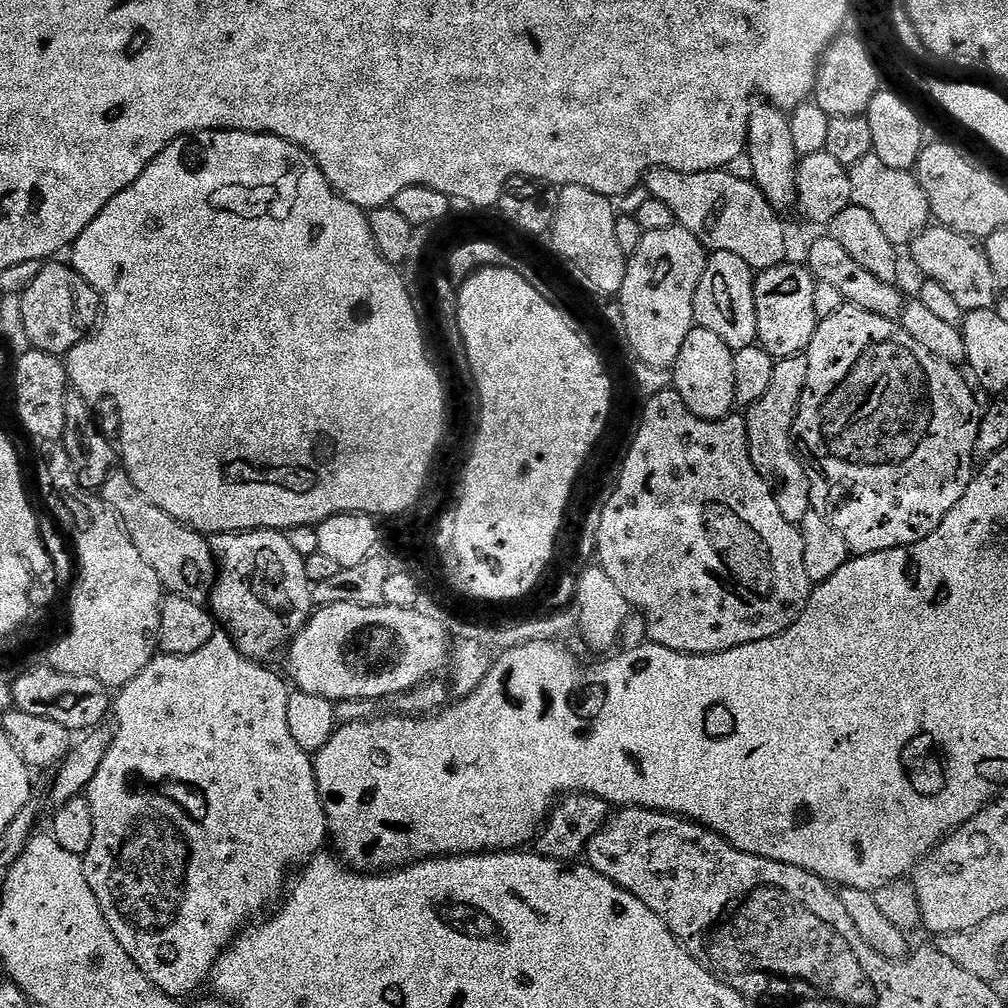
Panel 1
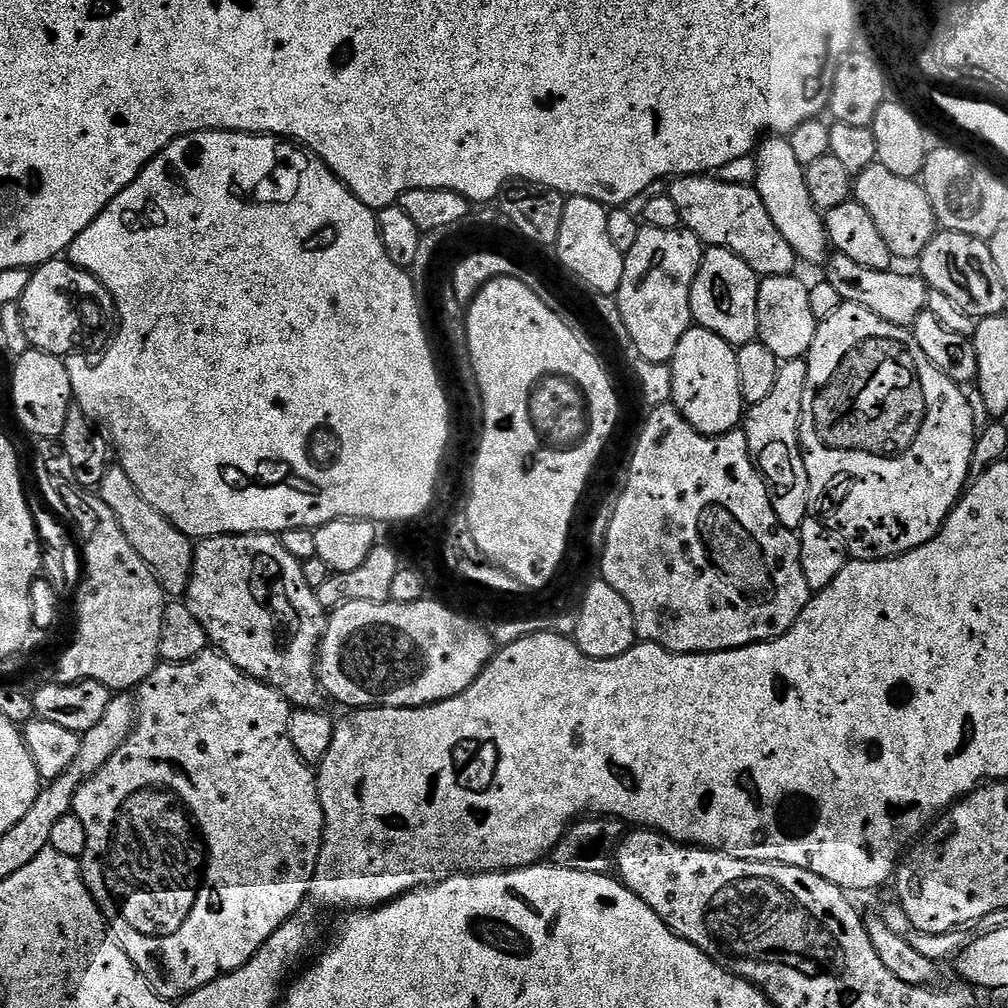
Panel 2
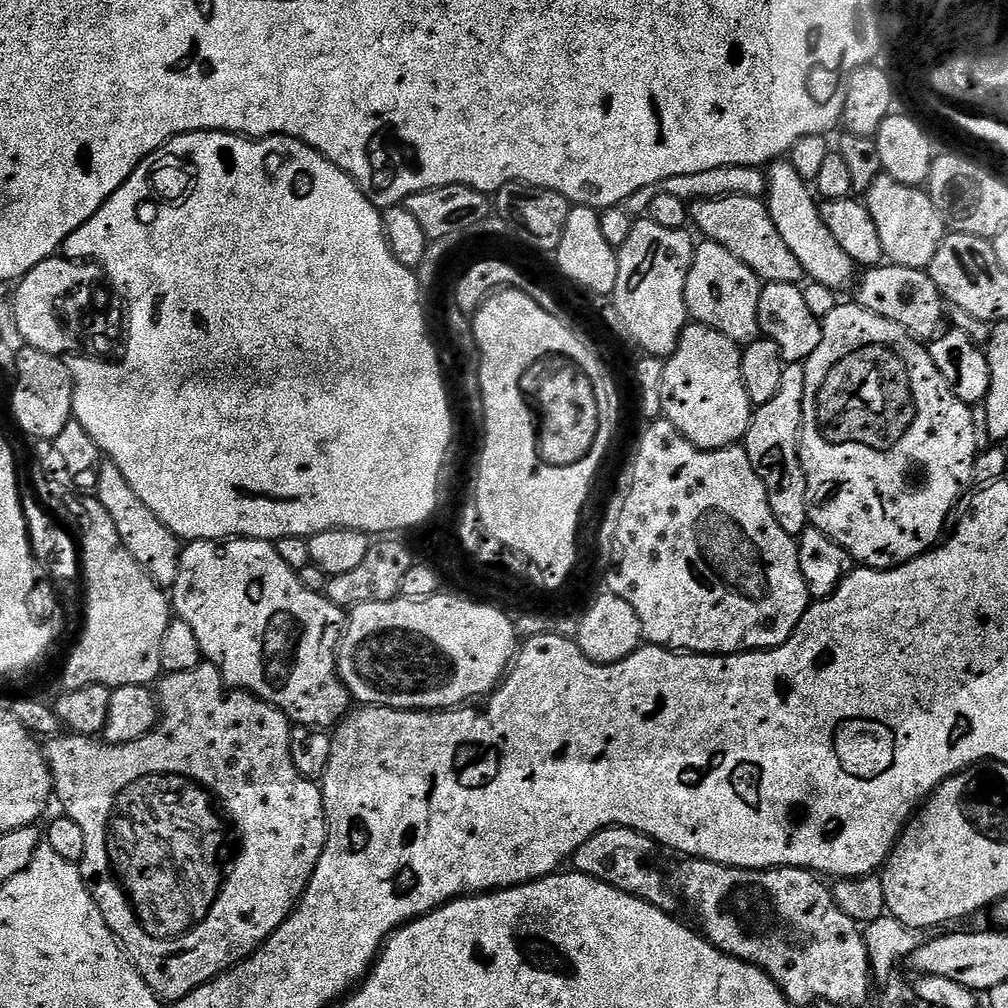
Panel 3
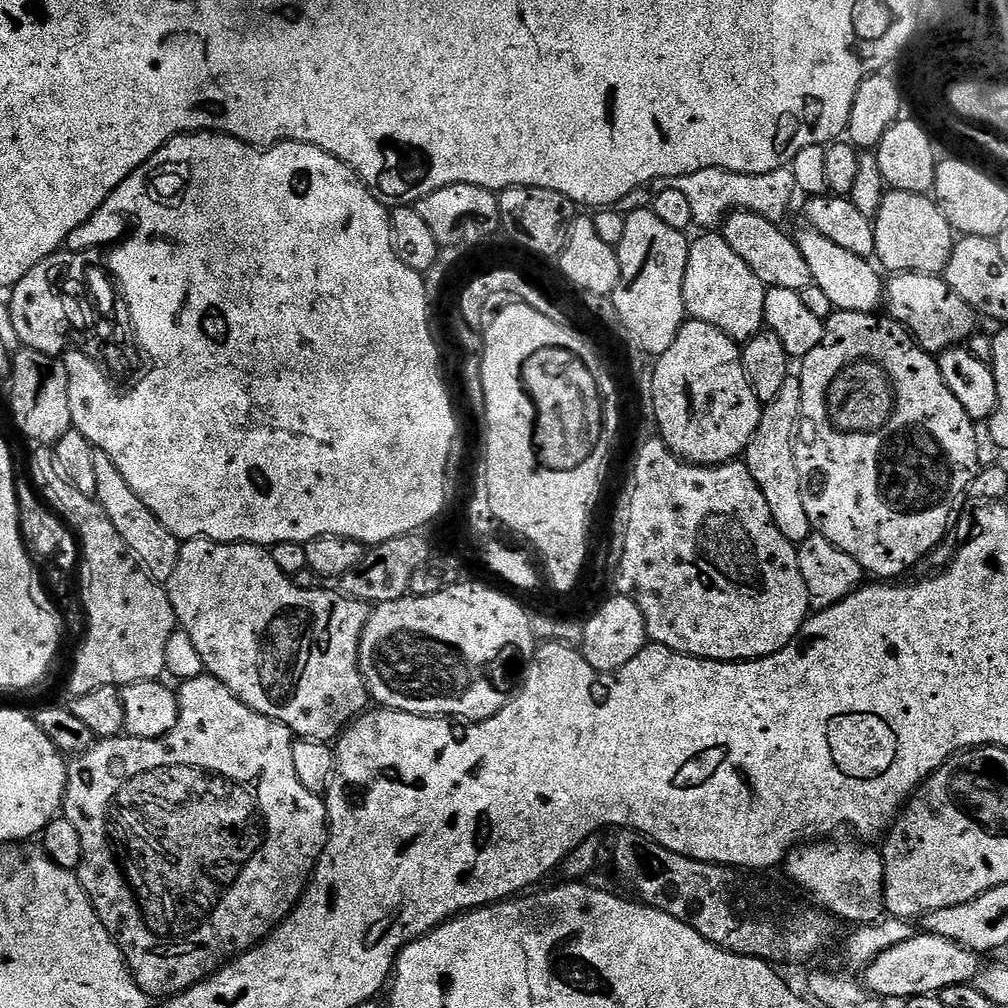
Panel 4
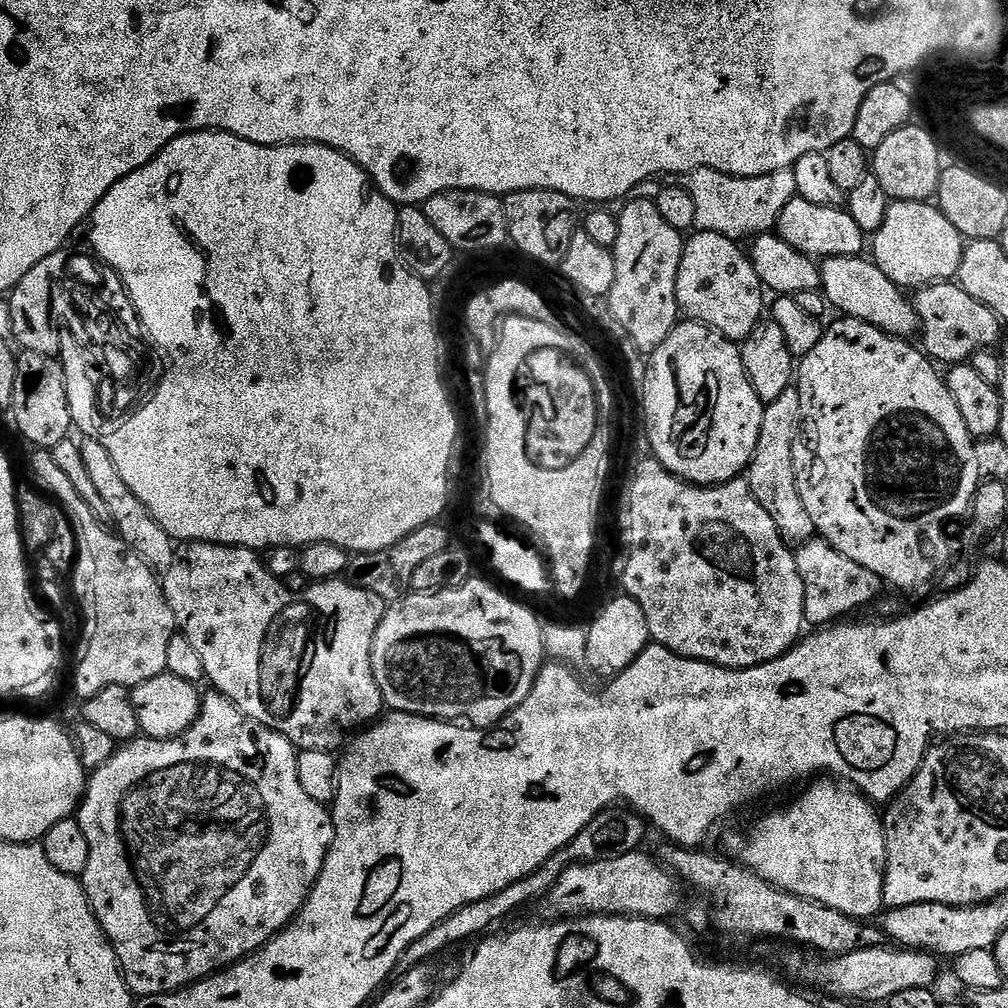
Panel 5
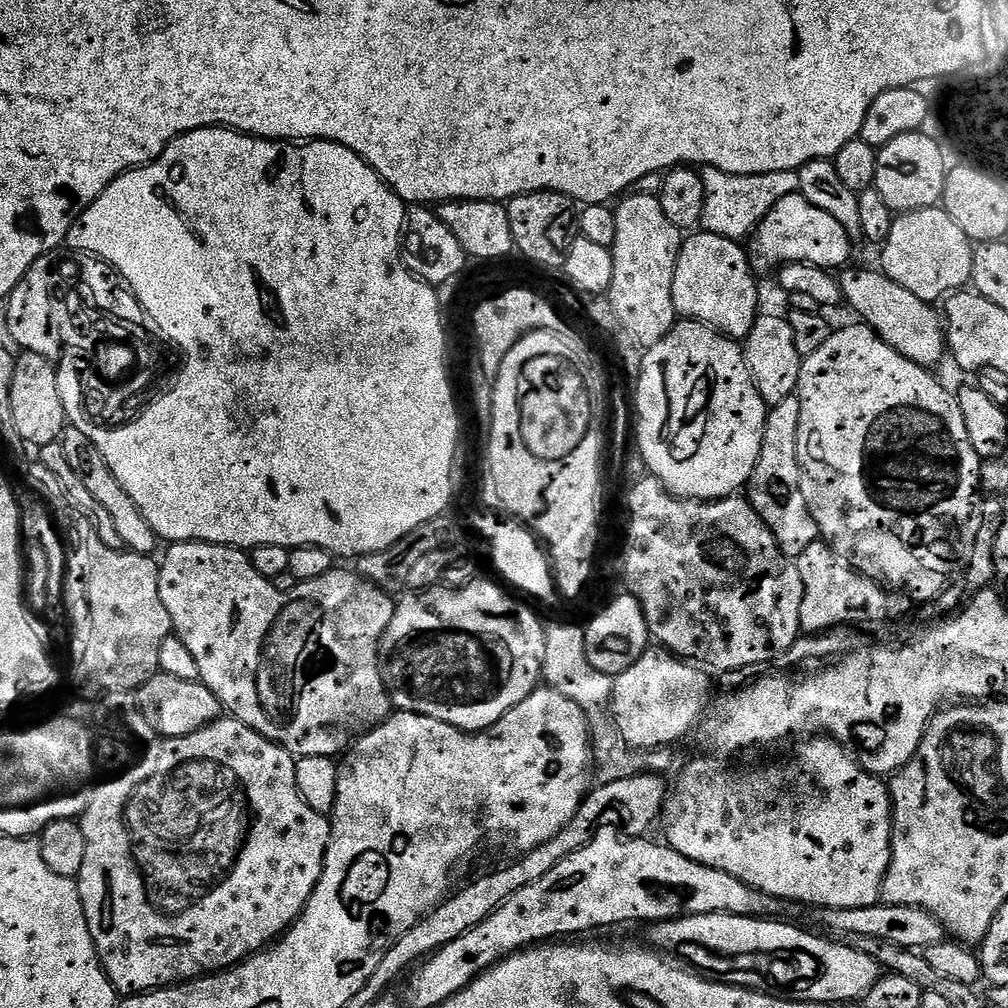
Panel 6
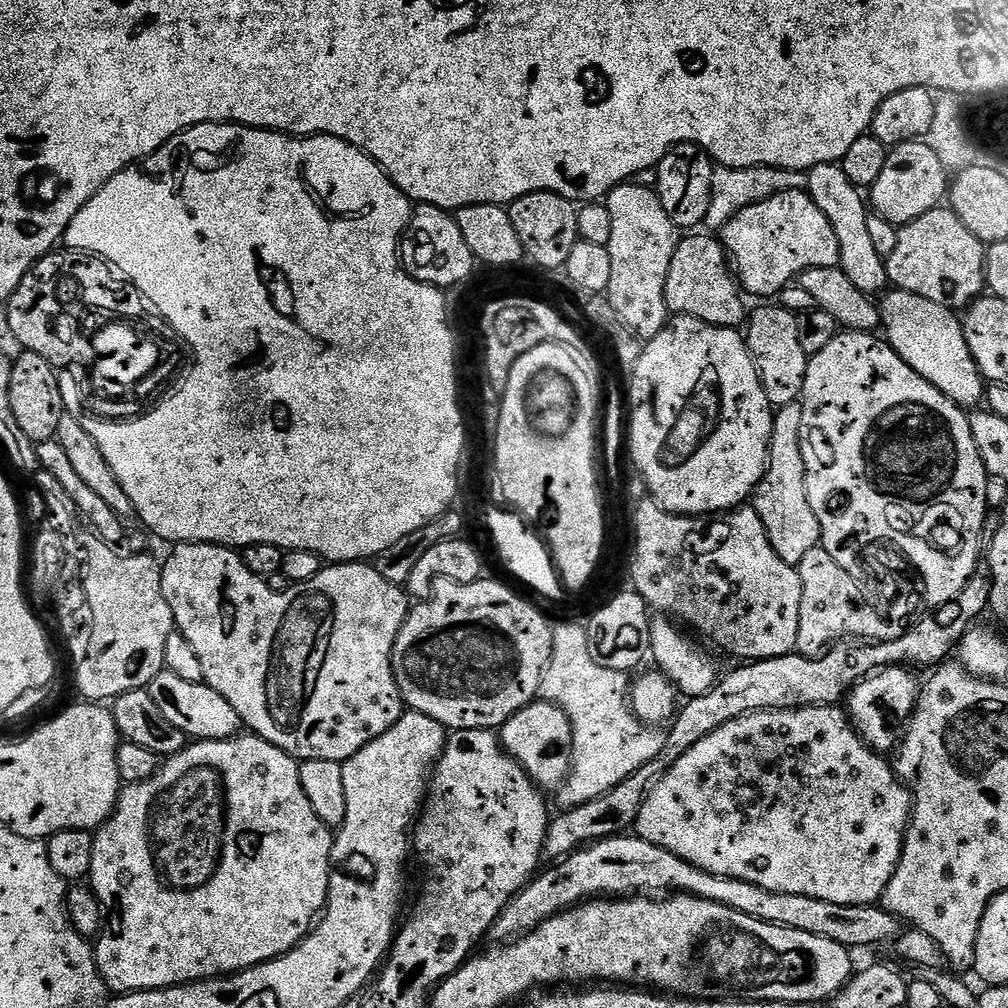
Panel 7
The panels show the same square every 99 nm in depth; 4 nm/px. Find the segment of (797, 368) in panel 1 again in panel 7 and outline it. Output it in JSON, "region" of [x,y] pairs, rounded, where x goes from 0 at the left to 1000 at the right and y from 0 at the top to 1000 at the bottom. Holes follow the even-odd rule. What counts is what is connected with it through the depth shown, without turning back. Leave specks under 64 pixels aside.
{"region":[[[781,401],[769,406],[766,415],[766,434],[762,447],[762,464],[748,489],[748,503],[752,514],[756,514],[756,522],[760,522],[760,530],[764,534],[764,542],[776,558],[792,562],[804,546],[814,543],[813,523],[808,506],[804,506],[804,494],[800,490],[800,462],[796,454],[796,403],[795,401]]]}

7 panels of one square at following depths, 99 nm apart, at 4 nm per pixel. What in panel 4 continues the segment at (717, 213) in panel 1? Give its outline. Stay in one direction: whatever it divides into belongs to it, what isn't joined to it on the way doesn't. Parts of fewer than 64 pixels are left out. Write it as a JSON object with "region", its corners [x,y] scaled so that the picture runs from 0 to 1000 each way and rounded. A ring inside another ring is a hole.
{"region":[[[726,210],[719,216],[716,223],[716,233],[724,248],[752,272],[759,287],[775,286],[794,291],[797,286],[806,282],[804,264],[800,264],[800,256],[796,256],[796,248],[790,243],[785,233],[774,227],[773,221],[756,216],[747,210]]]}

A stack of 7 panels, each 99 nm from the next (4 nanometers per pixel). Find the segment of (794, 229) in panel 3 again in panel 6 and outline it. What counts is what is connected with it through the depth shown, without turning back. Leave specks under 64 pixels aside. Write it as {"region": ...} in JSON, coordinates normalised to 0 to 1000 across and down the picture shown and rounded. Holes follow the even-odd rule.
{"region":[[[841,264],[832,271],[836,297],[850,310],[852,316],[875,334],[887,347],[908,361],[926,363],[938,353],[938,326],[934,311],[922,299],[903,292],[899,284],[891,284],[876,269]]]}

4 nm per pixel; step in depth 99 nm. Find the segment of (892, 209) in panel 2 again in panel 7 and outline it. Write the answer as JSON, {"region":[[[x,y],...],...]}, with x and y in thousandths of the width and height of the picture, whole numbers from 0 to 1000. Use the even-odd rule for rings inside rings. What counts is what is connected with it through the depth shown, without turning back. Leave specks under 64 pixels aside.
{"region":[[[934,204],[890,229],[887,248],[879,254],[879,265],[882,279],[892,289],[923,296],[931,304],[956,308],[977,289],[977,253],[976,239],[954,224],[943,205]]]}

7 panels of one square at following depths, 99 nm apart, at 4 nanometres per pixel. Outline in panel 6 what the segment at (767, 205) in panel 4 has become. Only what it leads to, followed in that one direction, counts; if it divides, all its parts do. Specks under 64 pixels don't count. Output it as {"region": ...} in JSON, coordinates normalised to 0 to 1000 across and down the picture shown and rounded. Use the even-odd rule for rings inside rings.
{"region":[[[699,166],[694,171],[694,176],[698,186],[698,203],[693,225],[704,232],[712,232],[731,240],[741,239],[756,220],[756,216],[760,216],[760,212],[764,212],[764,208],[768,208],[768,204],[772,204],[776,196],[791,193],[794,188],[793,170],[737,175]]]}

